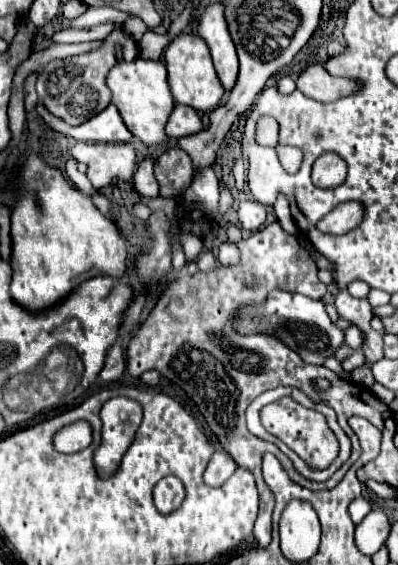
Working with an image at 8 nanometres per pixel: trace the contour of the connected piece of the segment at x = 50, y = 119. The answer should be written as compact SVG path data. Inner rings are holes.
M110 104L98 116L90 118L88 122L84 122L76 128L64 124L60 118L52 116L44 106L38 106L38 114L48 122L50 128L54 128L66 136L72 136L76 140L82 140L82 142L128 142L132 138L130 130L122 122L114 104Z

